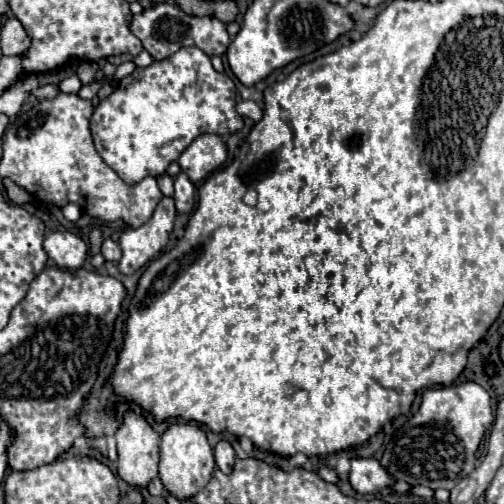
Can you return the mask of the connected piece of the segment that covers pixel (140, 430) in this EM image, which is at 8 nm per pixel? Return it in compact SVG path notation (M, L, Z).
M128 412L116 432L116 442L118 476L134 488L148 488L148 482L158 476L160 436L152 430L144 416Z

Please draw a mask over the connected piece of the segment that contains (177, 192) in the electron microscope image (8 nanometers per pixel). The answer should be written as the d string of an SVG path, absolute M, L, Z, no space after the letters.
M180 172L174 180L174 202L178 212L190 212L194 208L194 192L196 186L184 172Z

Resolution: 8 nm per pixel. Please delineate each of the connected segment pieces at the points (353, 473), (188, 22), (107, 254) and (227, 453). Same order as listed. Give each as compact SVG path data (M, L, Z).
M354 458L350 462L350 484L360 494L376 494L396 482L394 476L376 458Z
M168 2L154 4L146 8L142 14L132 16L130 32L142 42L144 50L148 50L154 60L164 60L184 46L198 46L208 56L214 56L214 54L222 56L230 44L230 36L222 20L218 20L216 16L204 16L204 18L190 16L180 6L168 4Z
M106 238L104 244L102 244L102 256L104 256L106 260L120 260L122 250L120 250L120 246L118 246L114 240Z
M222 440L222 442L216 444L216 448L214 448L214 458L216 458L216 466L218 466L224 474L230 474L230 472L232 472L234 462L236 462L236 454L234 454L232 446L230 446L226 440Z

